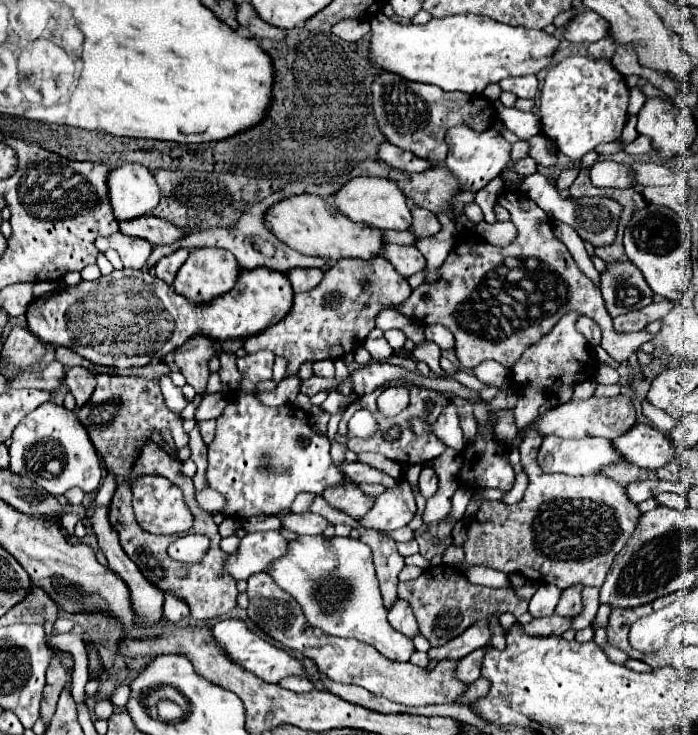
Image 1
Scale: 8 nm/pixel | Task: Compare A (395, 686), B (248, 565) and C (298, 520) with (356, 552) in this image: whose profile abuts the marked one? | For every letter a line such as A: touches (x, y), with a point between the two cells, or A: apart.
A: touches (328, 632)
B: touches (281, 557)
C: touches (310, 534)

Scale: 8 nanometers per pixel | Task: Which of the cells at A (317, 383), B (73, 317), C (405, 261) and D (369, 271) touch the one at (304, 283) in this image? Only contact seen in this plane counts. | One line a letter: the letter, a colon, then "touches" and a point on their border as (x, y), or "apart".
A: apart
B: touches (290, 283)
C: apart
D: touches (313, 287)

